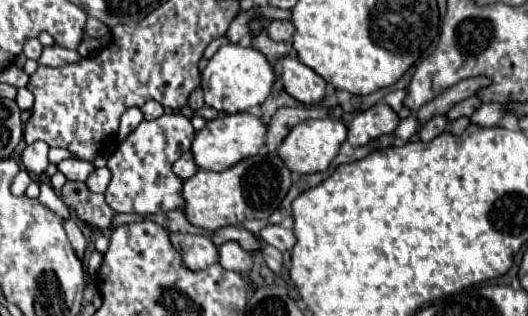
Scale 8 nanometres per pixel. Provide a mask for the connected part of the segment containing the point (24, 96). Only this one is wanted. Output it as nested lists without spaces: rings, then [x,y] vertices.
[[[18,88],[16,102],[18,102],[18,106],[20,106],[22,110],[26,110],[26,108],[32,108],[32,104],[34,104],[34,96],[32,96],[32,92],[30,92],[28,88]]]

